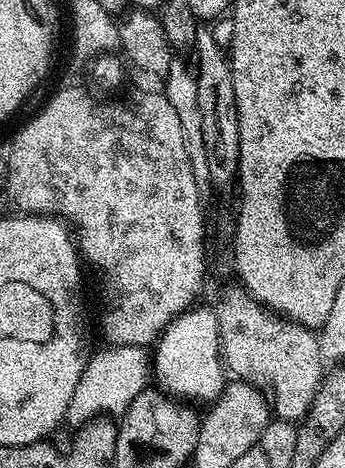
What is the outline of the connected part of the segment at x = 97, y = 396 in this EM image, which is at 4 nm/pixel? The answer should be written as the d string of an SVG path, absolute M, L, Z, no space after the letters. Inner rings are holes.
M104 346L101 352L87 357L82 378L74 390L74 398L70 398L67 419L73 420L76 426L83 426L90 420L111 414L119 418L124 415L130 402L138 398L150 384L150 352L144 346Z

